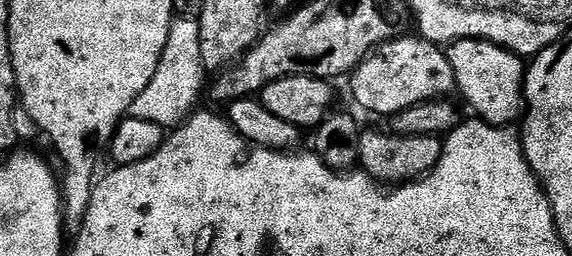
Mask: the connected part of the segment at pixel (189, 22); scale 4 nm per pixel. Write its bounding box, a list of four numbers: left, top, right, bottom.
[129,17,206,128]

